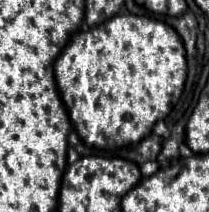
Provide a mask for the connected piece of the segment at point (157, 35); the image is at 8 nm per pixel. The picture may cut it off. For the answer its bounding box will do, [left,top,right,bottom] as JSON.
[54,16,186,150]

